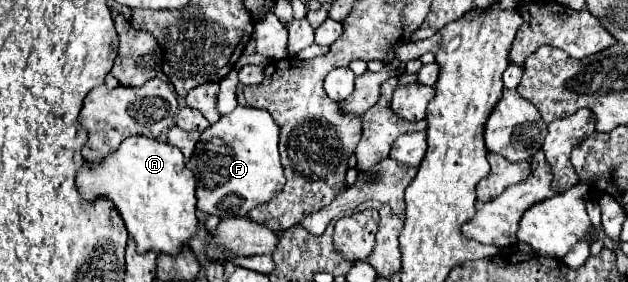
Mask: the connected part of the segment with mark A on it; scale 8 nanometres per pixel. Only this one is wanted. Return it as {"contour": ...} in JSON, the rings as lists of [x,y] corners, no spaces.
{"contour":[[[130,136],[104,162],[86,162],[76,176],[76,184],[84,198],[92,200],[96,196],[108,196],[116,204],[130,238],[136,240],[138,252],[162,252],[168,256],[176,256],[198,232],[200,222],[196,218],[196,180],[192,172],[188,172],[182,152],[164,140]]]}

